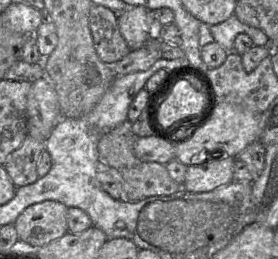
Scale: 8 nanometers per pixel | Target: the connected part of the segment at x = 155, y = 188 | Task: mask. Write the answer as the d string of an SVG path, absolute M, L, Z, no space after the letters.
M124 121L117 127L102 135L98 142L99 161L116 169L121 178L125 196L130 201L141 201L152 196L168 196L182 189L182 185L169 175L166 165L158 162L145 162L134 153L136 136L132 132L131 122Z

